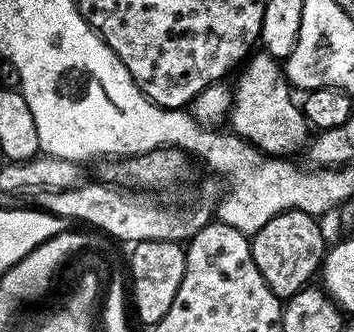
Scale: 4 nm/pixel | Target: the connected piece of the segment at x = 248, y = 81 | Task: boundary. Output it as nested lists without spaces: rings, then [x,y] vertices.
[[[256,52],[243,63],[239,74],[228,117],[229,125],[232,124],[231,131],[253,144],[264,155],[286,158],[299,149],[301,151],[309,141],[310,128],[303,111],[297,108],[297,99],[296,102],[292,99],[293,91],[289,89],[290,83],[283,65],[269,54]]]

